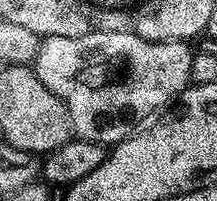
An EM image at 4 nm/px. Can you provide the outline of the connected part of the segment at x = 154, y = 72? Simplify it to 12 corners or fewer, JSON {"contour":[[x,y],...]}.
{"contour":[[44,35],[35,69],[116,144],[187,89],[188,41]]}

